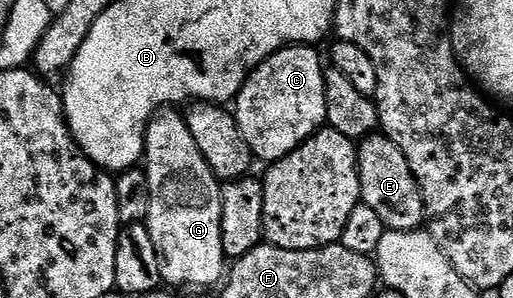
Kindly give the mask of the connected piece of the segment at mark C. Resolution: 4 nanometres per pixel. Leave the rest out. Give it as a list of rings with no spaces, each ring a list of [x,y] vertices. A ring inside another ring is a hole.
[[[289,45],[278,49],[268,61],[259,64],[241,87],[233,102],[235,122],[252,154],[263,163],[280,161],[293,152],[298,145],[309,140],[314,133],[324,128],[327,119],[327,96],[325,95],[325,61],[319,58],[318,48],[309,45]]]

